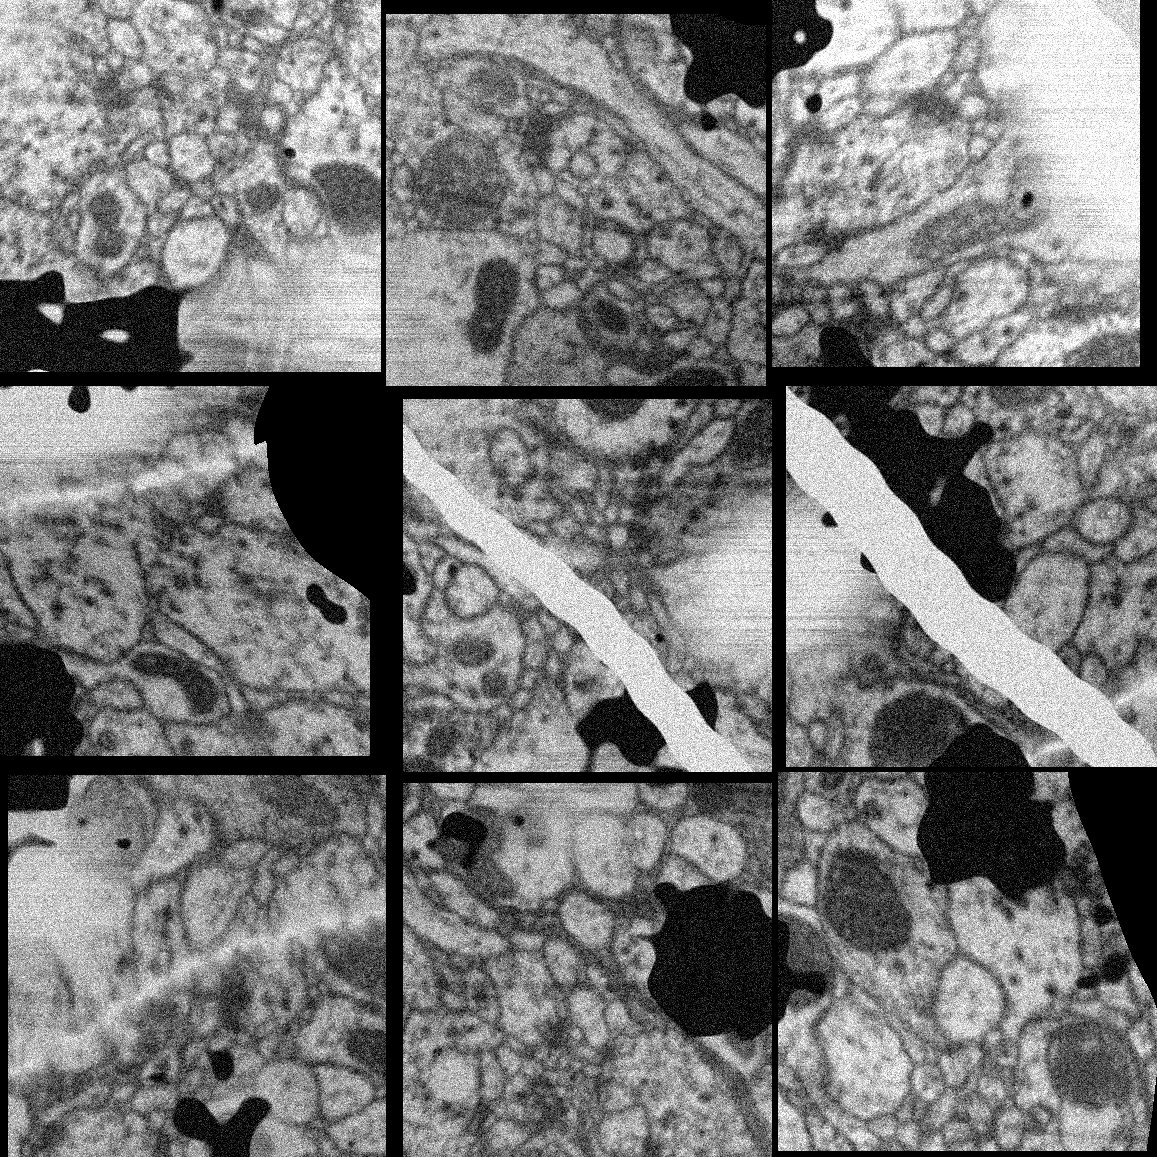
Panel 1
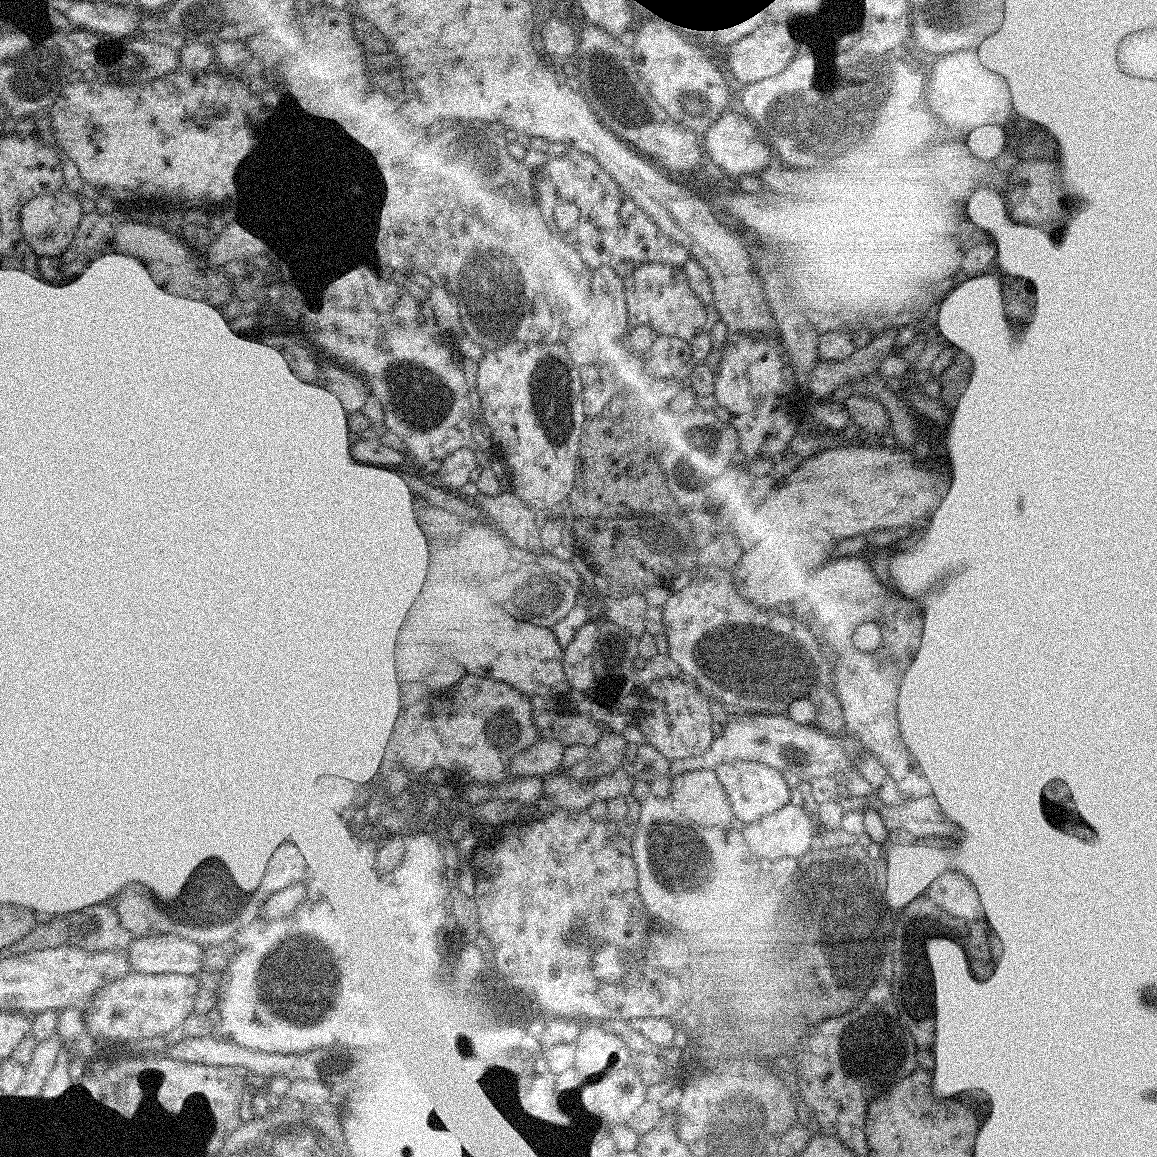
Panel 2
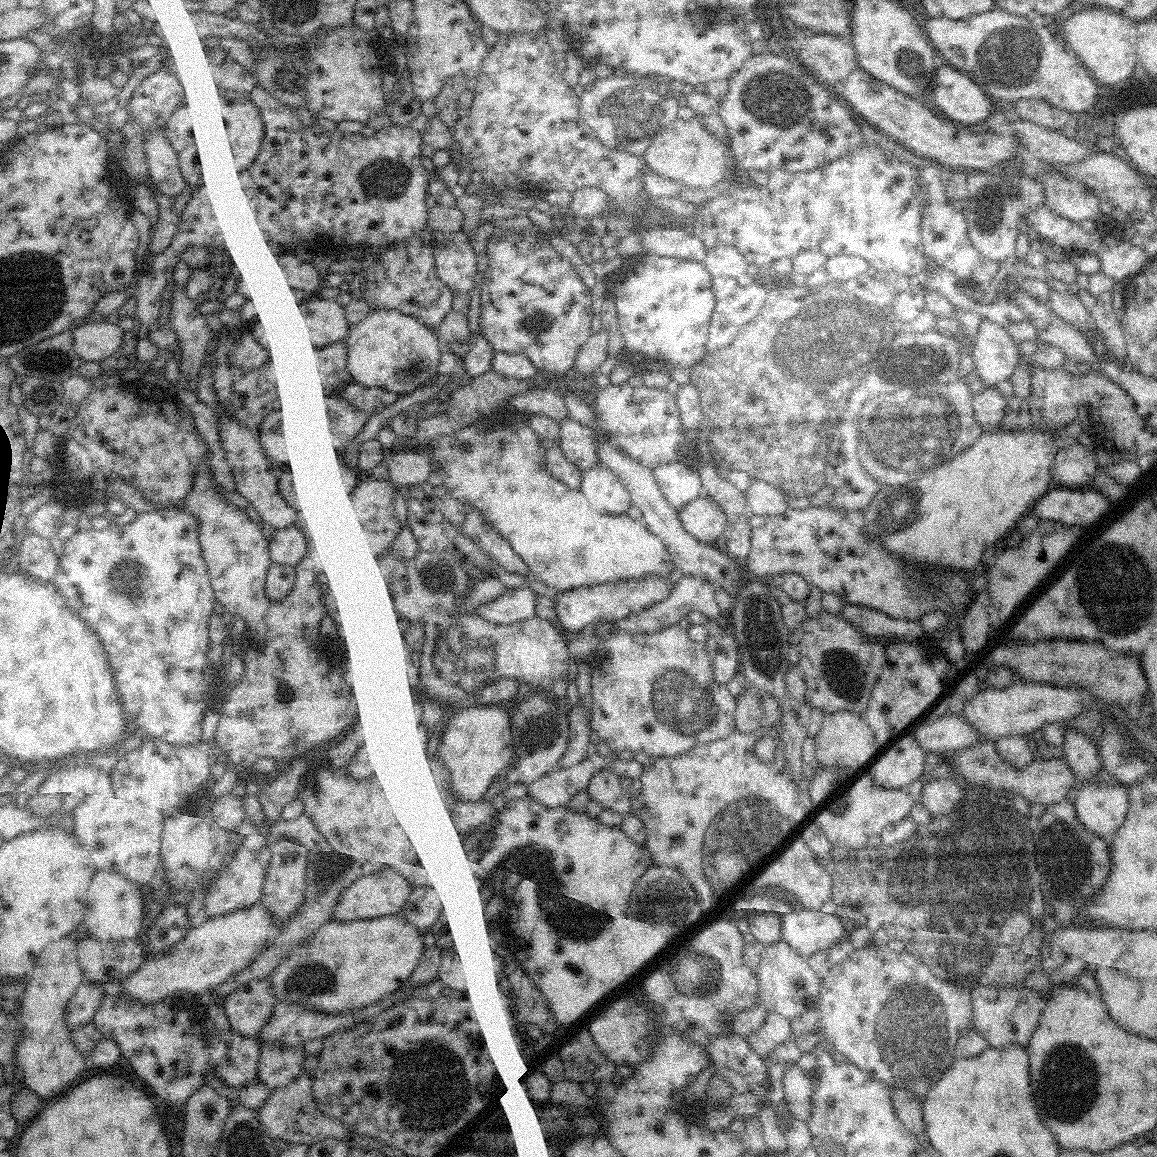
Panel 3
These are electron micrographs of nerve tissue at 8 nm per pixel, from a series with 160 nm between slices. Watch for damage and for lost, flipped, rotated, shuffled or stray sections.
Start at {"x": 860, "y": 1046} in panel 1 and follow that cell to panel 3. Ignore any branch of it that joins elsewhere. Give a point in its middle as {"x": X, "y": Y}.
{"x": 1097, "y": 1087}

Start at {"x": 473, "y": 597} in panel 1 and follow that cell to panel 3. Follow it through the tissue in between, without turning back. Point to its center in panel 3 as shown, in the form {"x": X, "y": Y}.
{"x": 812, "y": 930}

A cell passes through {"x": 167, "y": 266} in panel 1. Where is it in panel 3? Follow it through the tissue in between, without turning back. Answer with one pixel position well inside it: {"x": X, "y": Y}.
{"x": 390, "y": 351}

